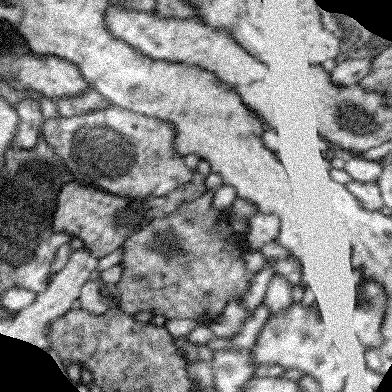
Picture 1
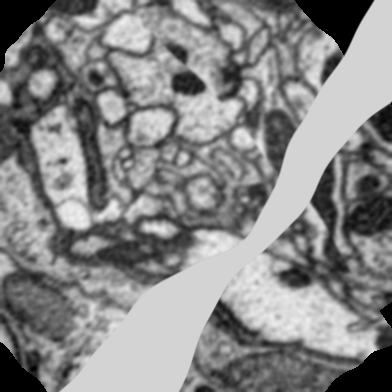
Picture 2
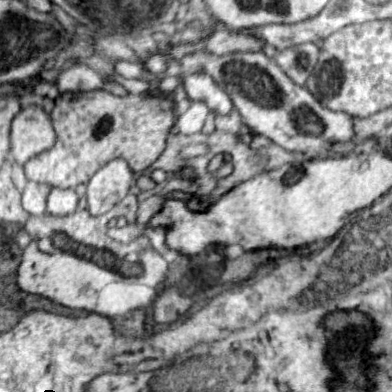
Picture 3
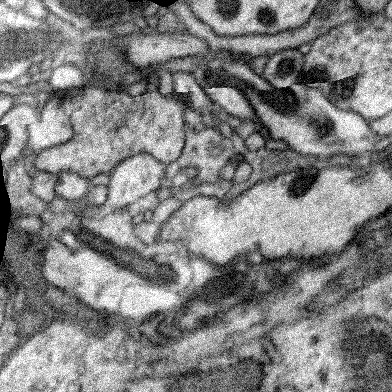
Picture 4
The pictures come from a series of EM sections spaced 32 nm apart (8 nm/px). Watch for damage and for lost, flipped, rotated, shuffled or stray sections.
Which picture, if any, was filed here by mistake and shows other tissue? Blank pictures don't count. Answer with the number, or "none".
1

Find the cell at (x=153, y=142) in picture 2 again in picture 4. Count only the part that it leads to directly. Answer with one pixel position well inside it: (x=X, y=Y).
(x=140, y=175)

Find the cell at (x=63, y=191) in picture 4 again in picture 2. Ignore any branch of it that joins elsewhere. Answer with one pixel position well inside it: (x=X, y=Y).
(x=111, y=106)

